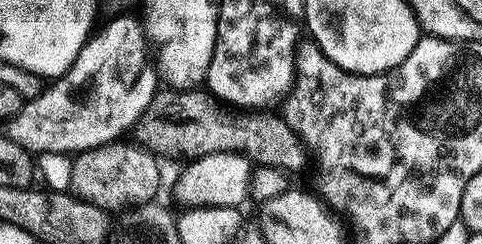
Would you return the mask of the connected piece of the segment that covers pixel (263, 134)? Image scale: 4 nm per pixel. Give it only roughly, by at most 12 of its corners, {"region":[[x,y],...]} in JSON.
{"region":[[201,89],[158,90],[135,128],[148,154],[245,156],[294,173],[301,141],[273,113],[224,115]]}

